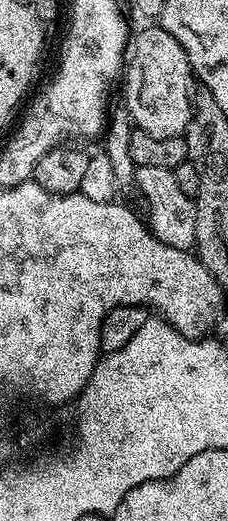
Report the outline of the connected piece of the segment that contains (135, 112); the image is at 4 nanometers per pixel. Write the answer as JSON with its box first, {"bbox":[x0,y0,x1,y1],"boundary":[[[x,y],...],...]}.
{"bbox":[122,24,194,138],"boundary":[[[144,24],[128,40],[126,65],[122,71],[124,106],[135,129],[159,138],[179,138],[190,124],[194,105],[192,65],[178,40],[159,24]]]}

